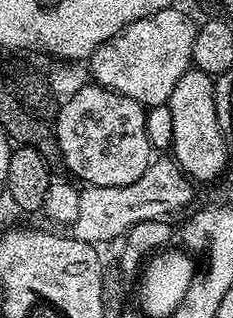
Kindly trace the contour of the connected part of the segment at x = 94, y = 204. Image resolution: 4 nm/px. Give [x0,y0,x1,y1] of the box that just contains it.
[82,157,195,244]

